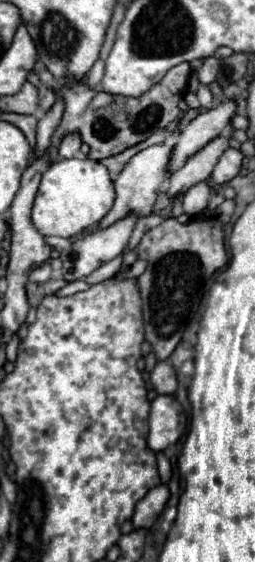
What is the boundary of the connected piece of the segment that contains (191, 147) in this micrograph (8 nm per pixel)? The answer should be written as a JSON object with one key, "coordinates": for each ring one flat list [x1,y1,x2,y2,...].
{"coordinates":[[236,98,224,100,222,104,214,106,212,110,200,112,180,134,178,144,174,146,172,160,170,160,170,172,178,170,192,154,196,154,200,148,204,148,210,140,220,136,220,132,226,128,226,124,236,114]]}

